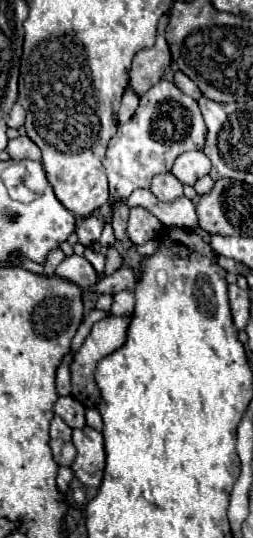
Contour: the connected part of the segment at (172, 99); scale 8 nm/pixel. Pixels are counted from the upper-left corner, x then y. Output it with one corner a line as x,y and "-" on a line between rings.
161,80
159,84
155,84
153,88
147,90
147,94
143,94
139,98
139,108
133,114
133,118
127,124
121,124
117,128
117,134
109,140
107,146
107,156
103,160
103,166
107,170
109,176
109,192
111,192
111,200
127,200
127,196
131,196
131,192
135,188
149,188
151,186
151,178
159,172
169,172
175,156
179,156
179,152
187,152
191,148
203,148
203,140
205,140
207,128
201,116
201,110
197,106
197,102
183,94
173,82
169,80

